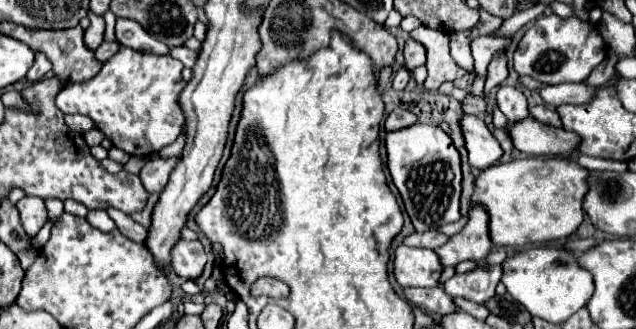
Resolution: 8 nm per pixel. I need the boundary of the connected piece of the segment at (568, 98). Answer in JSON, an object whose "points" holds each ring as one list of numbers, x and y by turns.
{"points":[[556,84,556,86,544,86,540,90,542,100,554,108,562,104,584,104,592,100,594,94,596,90,586,84]]}

